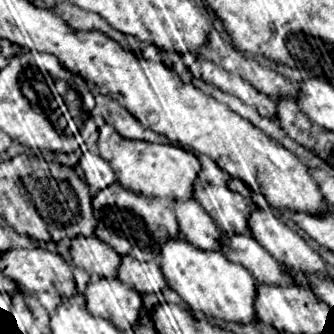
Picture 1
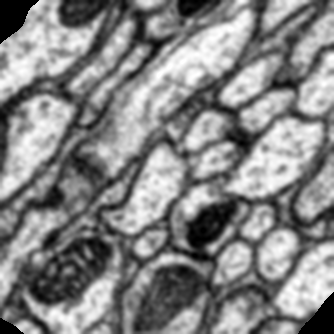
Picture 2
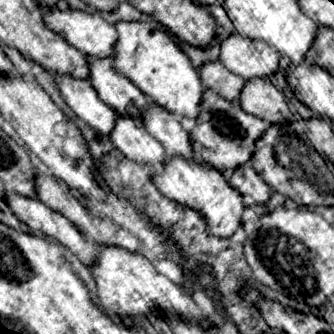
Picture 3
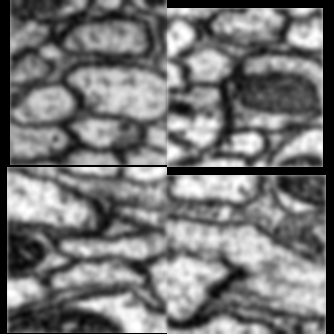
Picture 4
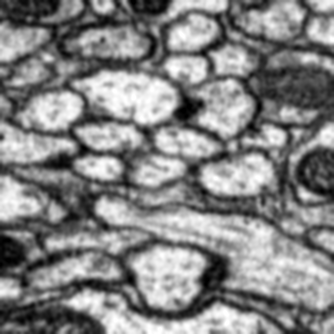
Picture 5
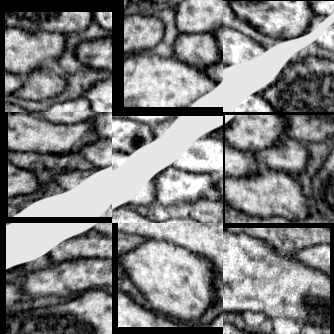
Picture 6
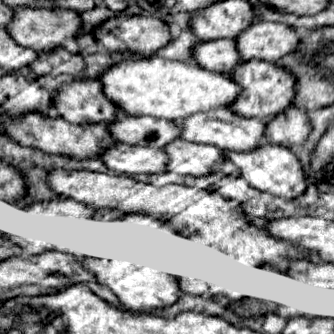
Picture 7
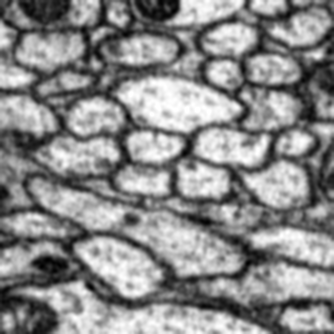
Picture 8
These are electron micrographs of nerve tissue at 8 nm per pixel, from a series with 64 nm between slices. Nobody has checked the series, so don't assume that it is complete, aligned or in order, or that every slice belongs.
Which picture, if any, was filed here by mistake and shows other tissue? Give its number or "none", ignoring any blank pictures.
none

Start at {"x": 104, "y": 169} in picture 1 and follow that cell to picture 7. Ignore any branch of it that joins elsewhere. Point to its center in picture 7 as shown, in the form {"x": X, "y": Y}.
{"x": 291, "y": 130}

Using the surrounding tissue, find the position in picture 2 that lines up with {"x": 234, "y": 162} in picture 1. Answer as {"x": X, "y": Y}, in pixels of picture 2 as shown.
{"x": 176, "y": 100}

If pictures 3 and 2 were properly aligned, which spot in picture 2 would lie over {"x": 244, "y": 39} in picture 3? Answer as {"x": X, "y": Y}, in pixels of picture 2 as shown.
{"x": 287, "y": 256}

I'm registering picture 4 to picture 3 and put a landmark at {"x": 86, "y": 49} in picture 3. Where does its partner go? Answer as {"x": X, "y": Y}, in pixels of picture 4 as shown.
{"x": 41, "y": 117}

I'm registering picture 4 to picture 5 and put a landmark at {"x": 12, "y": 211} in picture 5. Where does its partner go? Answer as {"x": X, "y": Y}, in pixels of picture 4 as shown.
{"x": 18, "y": 209}

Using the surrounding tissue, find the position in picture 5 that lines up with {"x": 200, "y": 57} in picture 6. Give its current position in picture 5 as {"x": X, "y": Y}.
{"x": 202, "y": 79}

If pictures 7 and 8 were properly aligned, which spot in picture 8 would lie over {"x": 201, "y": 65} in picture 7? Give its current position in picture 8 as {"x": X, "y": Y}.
{"x": 196, "y": 80}

